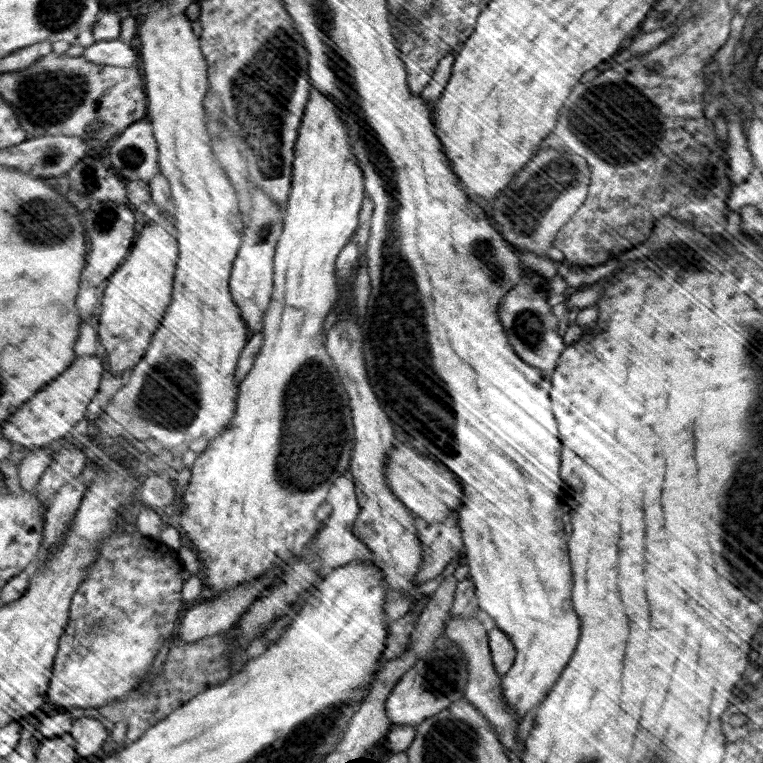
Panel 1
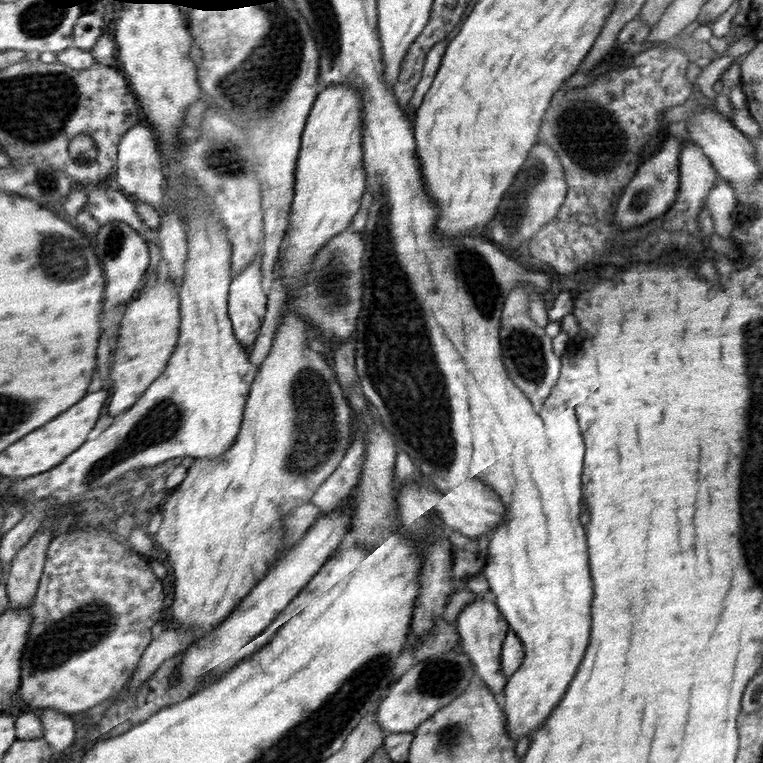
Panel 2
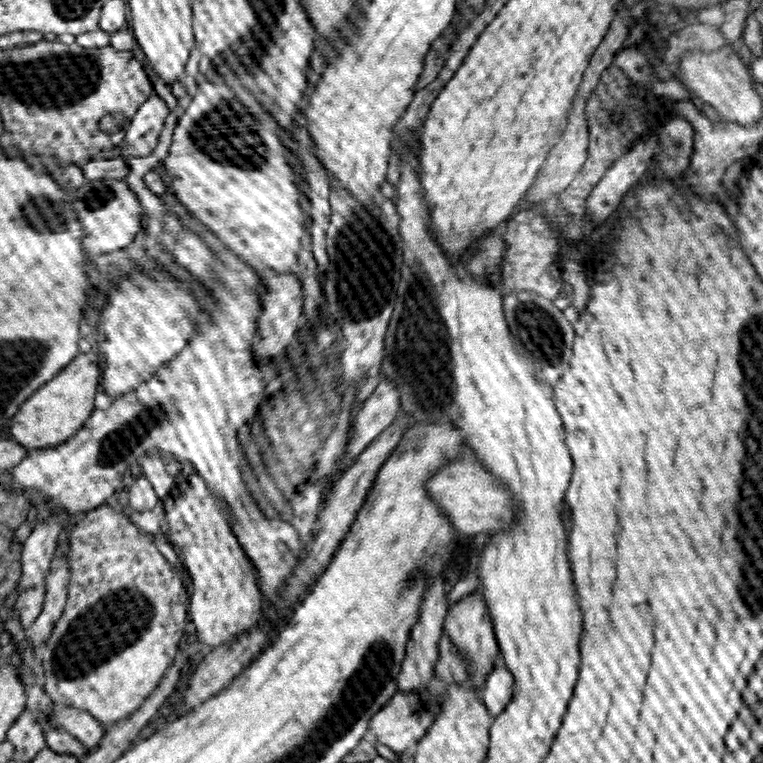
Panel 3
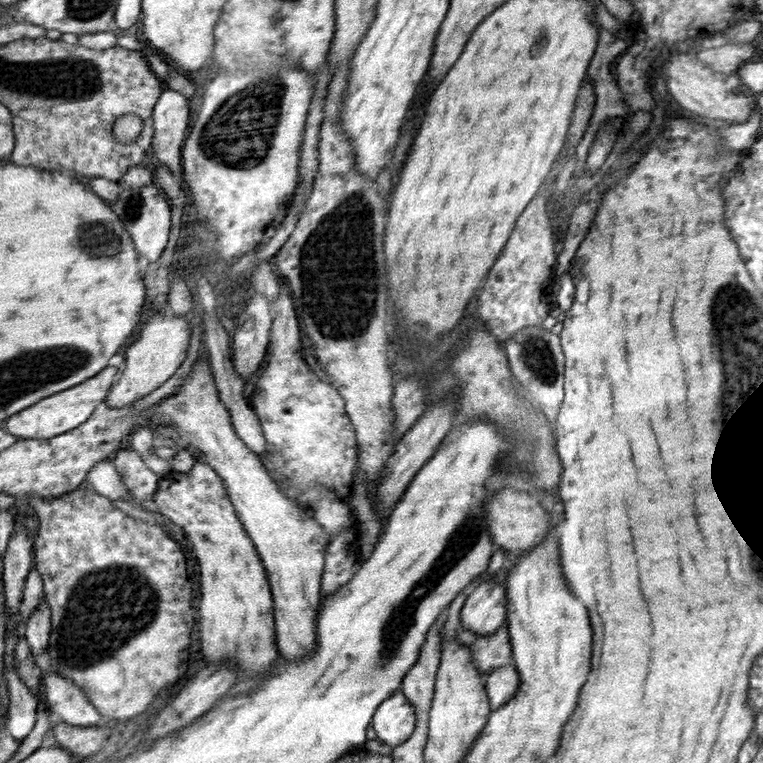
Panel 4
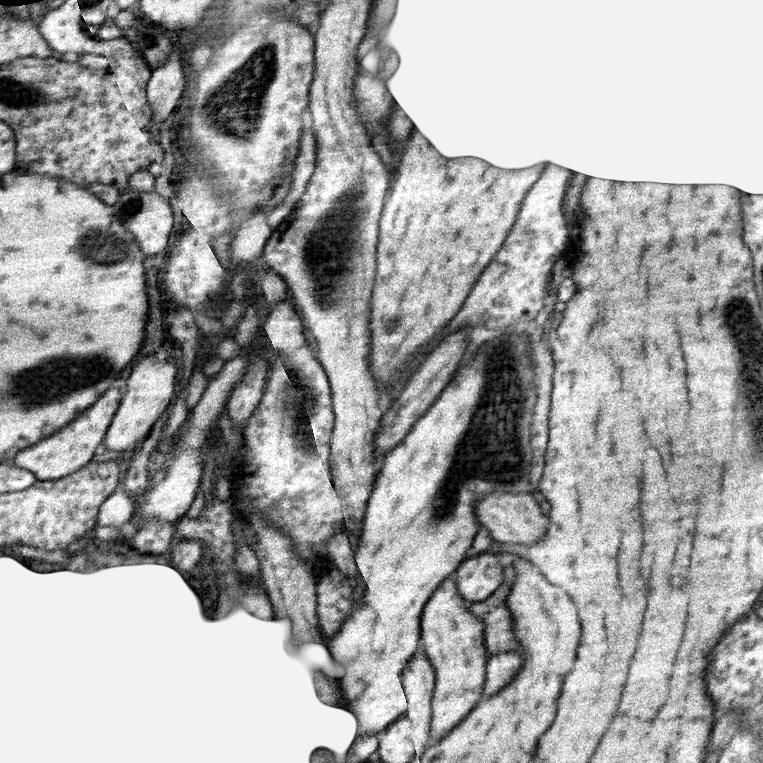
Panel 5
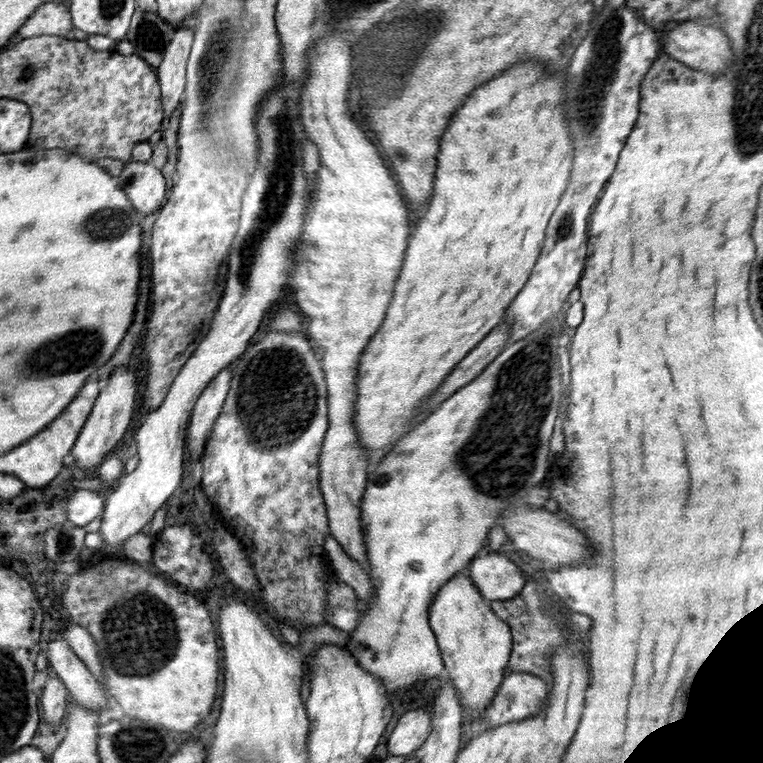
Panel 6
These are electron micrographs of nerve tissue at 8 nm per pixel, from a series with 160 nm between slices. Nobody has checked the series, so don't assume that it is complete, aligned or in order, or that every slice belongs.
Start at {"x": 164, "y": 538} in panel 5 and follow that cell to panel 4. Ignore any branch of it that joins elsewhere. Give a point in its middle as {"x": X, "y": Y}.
{"x": 142, "y": 481}

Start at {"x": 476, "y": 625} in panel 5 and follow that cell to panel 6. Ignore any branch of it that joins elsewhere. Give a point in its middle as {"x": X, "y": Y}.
{"x": 475, "y": 643}

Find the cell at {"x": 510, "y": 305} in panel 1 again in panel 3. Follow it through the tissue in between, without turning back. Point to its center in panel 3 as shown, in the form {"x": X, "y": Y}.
{"x": 540, "y": 329}

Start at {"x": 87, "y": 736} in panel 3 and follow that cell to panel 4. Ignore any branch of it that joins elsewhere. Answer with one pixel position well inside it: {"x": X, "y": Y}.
{"x": 64, "y": 698}

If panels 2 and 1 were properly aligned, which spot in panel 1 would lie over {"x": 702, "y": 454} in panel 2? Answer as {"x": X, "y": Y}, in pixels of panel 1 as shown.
{"x": 685, "y": 471}

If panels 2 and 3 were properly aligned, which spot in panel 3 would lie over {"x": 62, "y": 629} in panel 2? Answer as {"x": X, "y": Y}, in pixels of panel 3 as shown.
{"x": 89, "y": 626}

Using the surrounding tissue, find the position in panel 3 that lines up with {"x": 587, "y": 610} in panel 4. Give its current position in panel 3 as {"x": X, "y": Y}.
{"x": 581, "y": 620}

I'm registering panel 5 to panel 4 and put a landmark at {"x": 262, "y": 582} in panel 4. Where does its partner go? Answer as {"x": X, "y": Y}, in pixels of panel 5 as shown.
{"x": 263, "y": 605}

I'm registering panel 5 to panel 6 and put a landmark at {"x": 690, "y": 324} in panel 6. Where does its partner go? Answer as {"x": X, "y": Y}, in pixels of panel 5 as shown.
{"x": 691, "y": 325}

